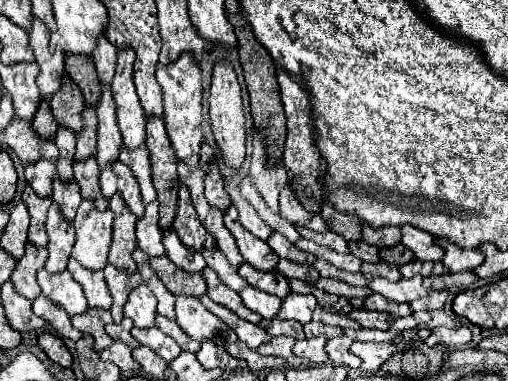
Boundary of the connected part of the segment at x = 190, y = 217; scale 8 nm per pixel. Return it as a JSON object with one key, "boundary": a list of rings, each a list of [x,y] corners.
{"boundary":[[[185,184],[179,186],[179,204],[177,204],[175,220],[173,220],[173,230],[177,232],[181,242],[185,246],[193,248],[193,250],[201,252],[203,248],[213,248],[215,246],[215,238],[211,236],[211,232],[199,220],[195,208],[191,204],[189,188]]]}

